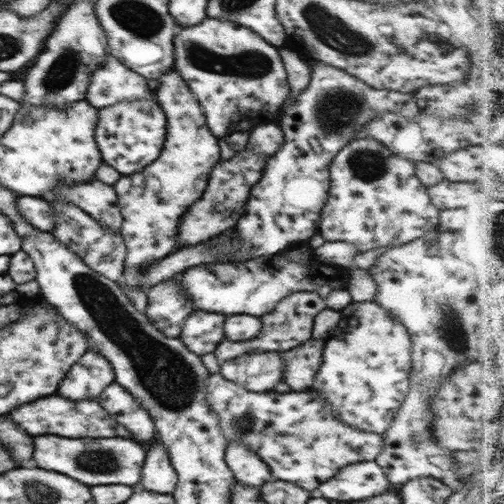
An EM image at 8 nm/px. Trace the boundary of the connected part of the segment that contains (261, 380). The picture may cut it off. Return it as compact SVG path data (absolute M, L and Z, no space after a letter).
M254 352L240 356L236 360L228 360L221 364L220 374L228 380L242 385L246 390L264 392L274 391L274 387L283 380L283 374L286 369L282 366L281 352Z

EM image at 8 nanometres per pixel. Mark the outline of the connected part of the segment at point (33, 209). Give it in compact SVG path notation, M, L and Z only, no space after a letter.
M20 196L17 209L26 223L44 233L52 233L56 227L56 215L46 197Z

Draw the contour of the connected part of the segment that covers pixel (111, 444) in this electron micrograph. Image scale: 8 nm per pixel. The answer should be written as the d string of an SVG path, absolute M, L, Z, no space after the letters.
M38 436L34 440L34 460L38 468L66 474L82 484L92 486L122 484L139 486L142 480L142 467L145 452L140 442L128 438L68 438L58 440L56 436Z

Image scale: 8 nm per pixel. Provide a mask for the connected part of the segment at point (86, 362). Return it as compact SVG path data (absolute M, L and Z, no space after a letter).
M86 351L66 373L58 386L58 394L68 400L96 398L104 388L115 382L115 372L99 352Z

